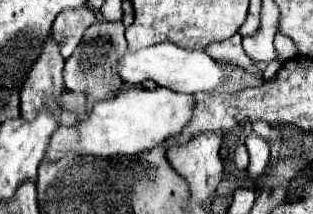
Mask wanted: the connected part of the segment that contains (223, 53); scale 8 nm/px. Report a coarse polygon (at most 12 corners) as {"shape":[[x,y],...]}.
{"shape":[[241,35],[205,49],[213,59],[251,69],[241,47]]}

